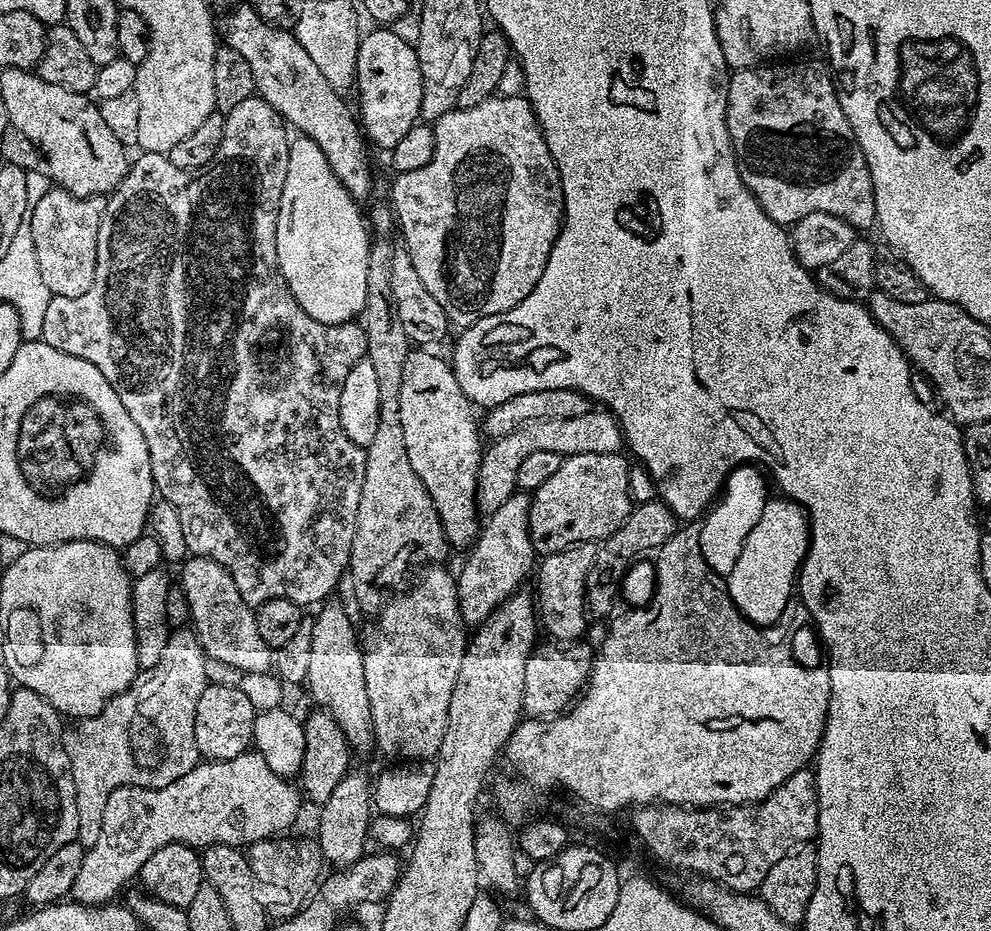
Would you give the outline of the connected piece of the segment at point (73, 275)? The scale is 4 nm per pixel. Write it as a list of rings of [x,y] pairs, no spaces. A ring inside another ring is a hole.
[[[52,186],[41,200],[30,208],[30,223],[39,273],[52,296],[78,298],[94,282],[98,254],[98,226],[102,222],[105,201],[100,196],[72,196]]]

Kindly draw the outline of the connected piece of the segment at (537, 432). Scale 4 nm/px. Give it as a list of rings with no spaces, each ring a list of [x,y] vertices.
[[[589,410],[586,414],[578,414],[578,418],[558,418],[557,420],[535,420],[518,426],[510,434],[493,439],[492,445],[483,449],[480,458],[480,469],[476,479],[476,507],[481,513],[487,514],[498,510],[506,498],[517,491],[516,478],[518,466],[522,464],[526,454],[535,454],[538,450],[557,452],[561,458],[574,454],[606,454],[607,452],[620,452],[625,447],[624,433],[620,430],[620,422],[607,410]]]

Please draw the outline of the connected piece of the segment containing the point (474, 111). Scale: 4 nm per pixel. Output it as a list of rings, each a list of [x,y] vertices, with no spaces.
[[[493,94],[482,102],[478,102],[478,106],[455,107],[452,111],[442,114],[442,118],[434,121],[434,131],[436,141],[430,162],[426,166],[422,166],[422,170],[401,172],[395,177],[396,181],[392,184],[390,208],[394,213],[398,232],[400,228],[401,234],[404,235],[405,245],[403,244],[403,247],[407,251],[408,258],[412,261],[414,270],[418,270],[418,278],[422,278],[422,286],[426,286],[426,290],[430,290],[430,294],[434,294],[438,306],[442,306],[442,310],[448,315],[448,319],[453,325],[467,326],[486,318],[488,315],[502,314],[514,306],[518,306],[518,302],[522,302],[526,298],[526,294],[530,294],[534,290],[534,286],[538,286],[538,278],[542,278],[542,270],[546,270],[550,250],[562,227],[564,195],[556,163],[544,141],[544,131],[540,129],[540,123],[536,120],[532,103],[523,95],[501,96]]]

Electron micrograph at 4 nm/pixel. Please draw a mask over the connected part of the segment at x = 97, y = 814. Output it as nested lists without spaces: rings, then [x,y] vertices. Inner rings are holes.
[[[191,627],[171,629],[166,650],[153,668],[136,673],[134,682],[97,714],[64,730],[64,749],[78,802],[78,842],[90,849],[98,842],[102,810],[115,788],[170,786],[198,763],[194,718],[198,698],[209,686],[205,656]]]

